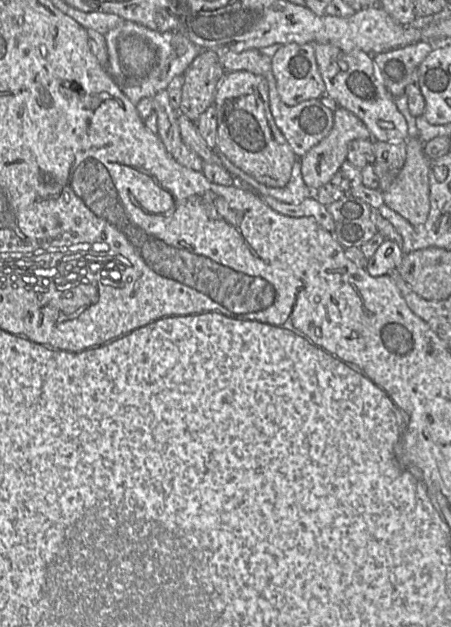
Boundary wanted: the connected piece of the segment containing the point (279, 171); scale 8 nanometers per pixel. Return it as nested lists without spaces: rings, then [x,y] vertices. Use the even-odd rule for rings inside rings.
[[[248,71],[226,72],[215,95],[213,106],[217,115],[216,151],[223,154],[237,168],[269,187],[281,188],[291,177],[293,164],[300,162],[283,134],[276,126],[269,107],[269,88],[265,78]]]

